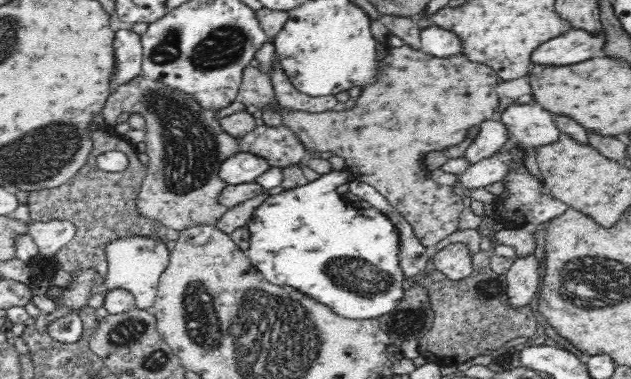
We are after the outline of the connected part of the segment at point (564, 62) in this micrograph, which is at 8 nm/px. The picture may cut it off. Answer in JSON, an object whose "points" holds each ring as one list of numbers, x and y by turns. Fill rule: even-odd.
{"points":[[571,30,538,45,530,55,531,65,569,66,590,59,604,47,604,33,590,34,584,30]]}

